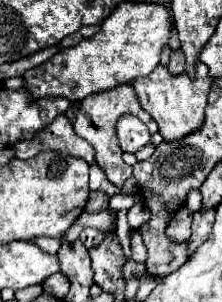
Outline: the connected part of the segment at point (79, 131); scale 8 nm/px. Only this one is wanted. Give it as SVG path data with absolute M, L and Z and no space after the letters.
M125 84L125 86L119 86L119 88L113 88L113 90L105 90L105 92L97 92L97 94L91 94L89 98L85 98L81 104L77 104L77 116L75 116L75 122L73 122L73 130L77 136L81 136L83 140L87 140L95 150L95 162L97 166L105 172L105 176L115 184L115 186L123 186L123 182L131 176L131 166L123 162L123 150L119 148L119 140L117 140L117 120L125 114L133 114L137 118L143 120L143 124L149 128L151 134L157 132L157 124L155 120L141 108L139 104L139 98L133 90L131 84Z

